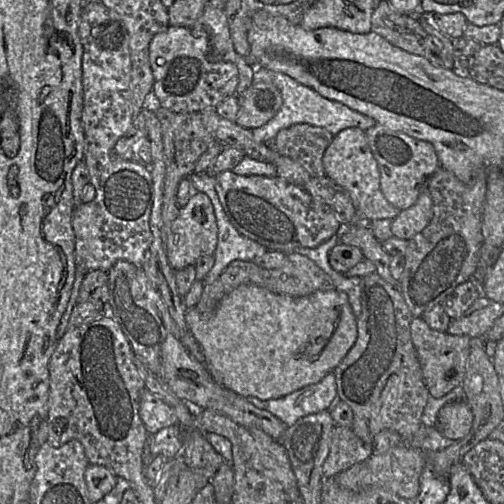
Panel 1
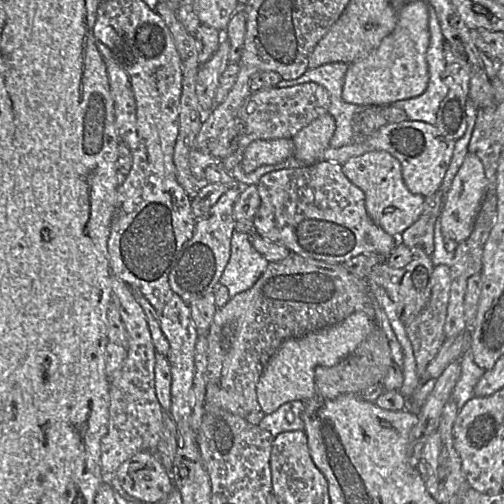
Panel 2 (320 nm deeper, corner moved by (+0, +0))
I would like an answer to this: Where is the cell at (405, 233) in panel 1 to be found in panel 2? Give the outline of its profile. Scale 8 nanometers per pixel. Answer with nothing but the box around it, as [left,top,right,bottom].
[438,153,489,243]

